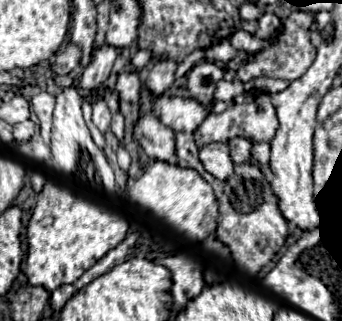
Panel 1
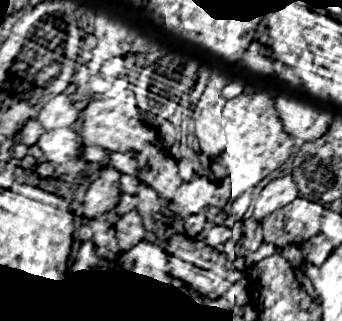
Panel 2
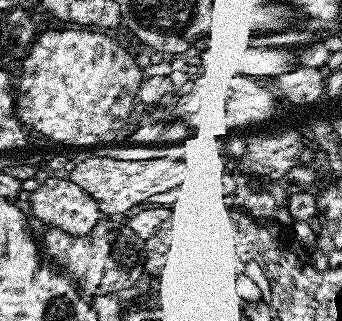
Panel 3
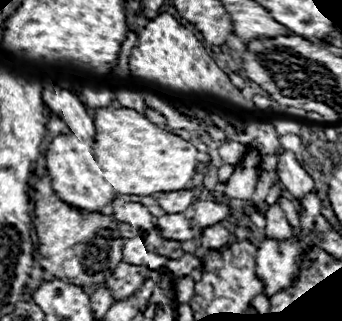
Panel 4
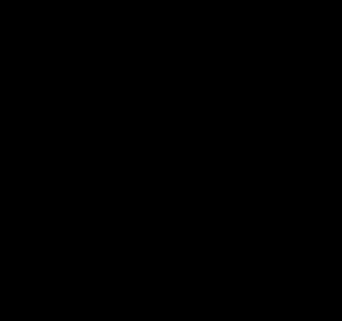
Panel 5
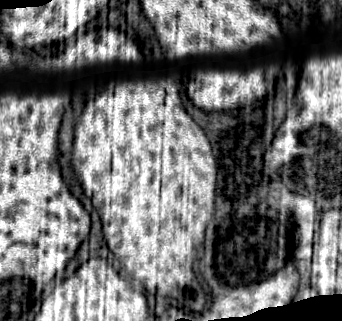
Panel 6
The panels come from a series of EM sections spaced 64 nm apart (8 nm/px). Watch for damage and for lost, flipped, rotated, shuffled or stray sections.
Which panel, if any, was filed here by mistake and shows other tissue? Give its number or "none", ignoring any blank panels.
6

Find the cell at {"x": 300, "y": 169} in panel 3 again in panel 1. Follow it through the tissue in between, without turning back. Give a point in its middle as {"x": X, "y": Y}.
{"x": 162, "y": 78}

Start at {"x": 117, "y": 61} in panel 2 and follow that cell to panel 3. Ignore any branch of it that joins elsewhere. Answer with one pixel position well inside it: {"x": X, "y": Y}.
{"x": 154, "y": 89}

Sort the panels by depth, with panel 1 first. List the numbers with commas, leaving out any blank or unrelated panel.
1, 4, 2, 3

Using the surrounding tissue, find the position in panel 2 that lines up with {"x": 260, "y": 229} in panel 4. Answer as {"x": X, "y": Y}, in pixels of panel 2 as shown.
{"x": 153, "y": 222}

